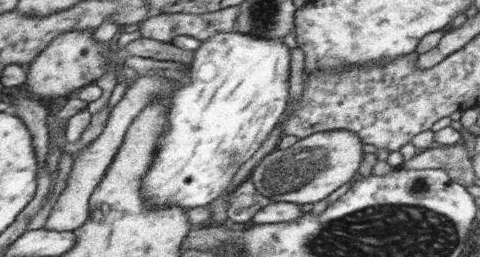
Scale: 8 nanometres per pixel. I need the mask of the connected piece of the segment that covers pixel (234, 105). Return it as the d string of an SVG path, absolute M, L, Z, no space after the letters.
M234 30L228 34L218 34L200 41L199 46L193 50L192 60L189 68L189 79L178 89L174 90L171 98L170 111L168 111L167 128L163 130L163 136L159 137L159 144L155 146L155 156L152 168L148 171L143 182L143 195L147 198L148 205L153 209L156 207L167 207L176 205L185 209L208 205L212 200L220 196L220 192L231 183L236 171L250 158L262 143L268 138L272 129L280 124L280 120L287 107L288 94L288 62L290 62L289 48L281 40L276 38L252 38L238 34Z

